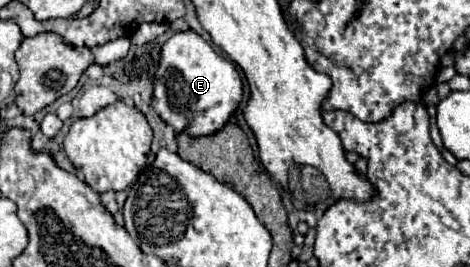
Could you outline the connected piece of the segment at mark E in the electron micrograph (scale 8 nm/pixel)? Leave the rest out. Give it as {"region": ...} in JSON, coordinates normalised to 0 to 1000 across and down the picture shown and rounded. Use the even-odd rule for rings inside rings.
{"region":[[[406,109],[381,116],[347,169],[321,393],[372,498],[432,513],[470,491],[504,416],[513,371],[517,303],[509,266],[491,228],[462,206],[428,131]]]}

